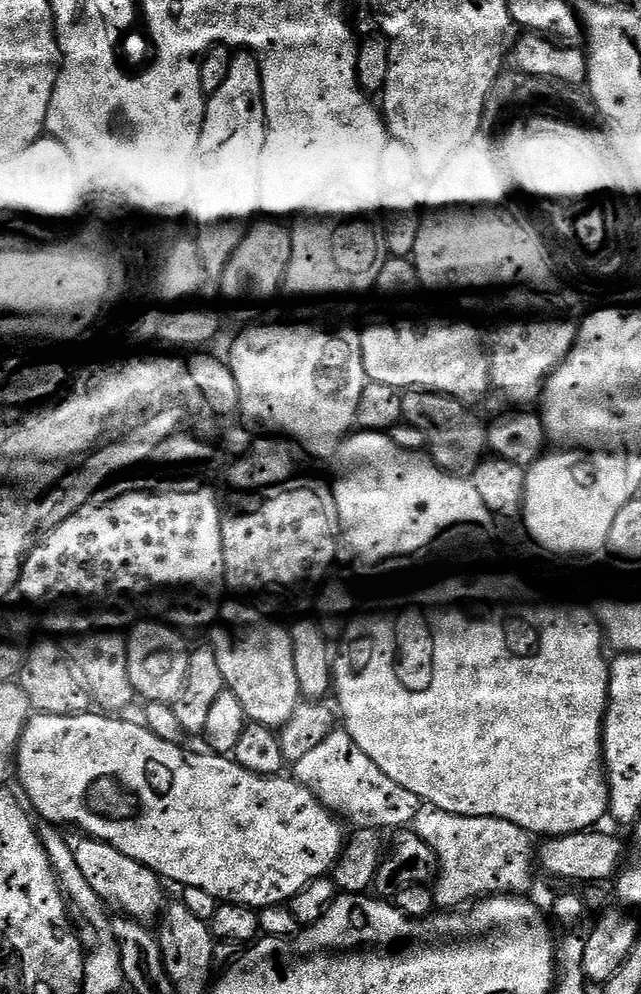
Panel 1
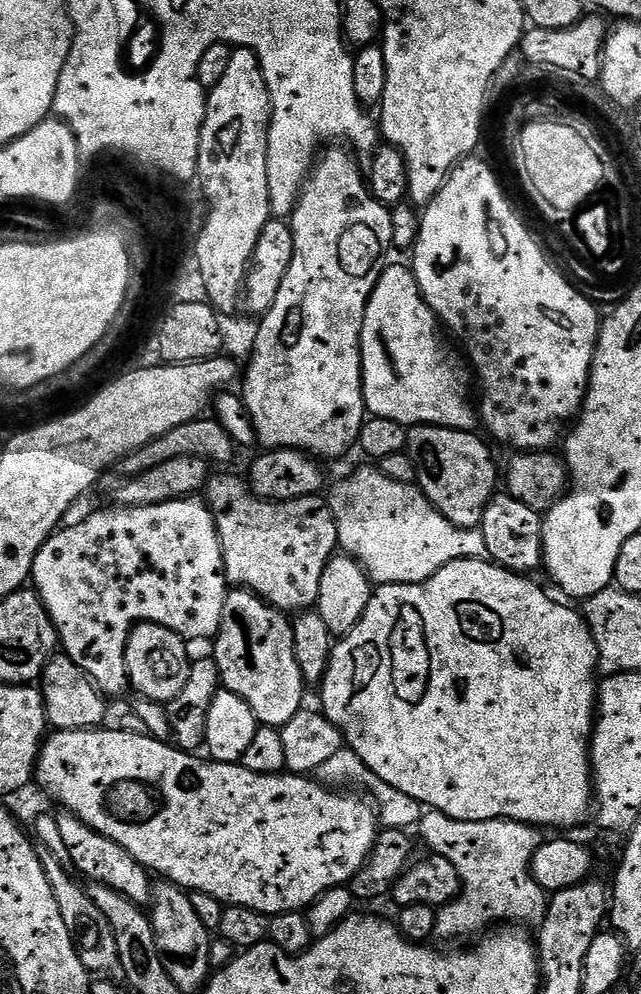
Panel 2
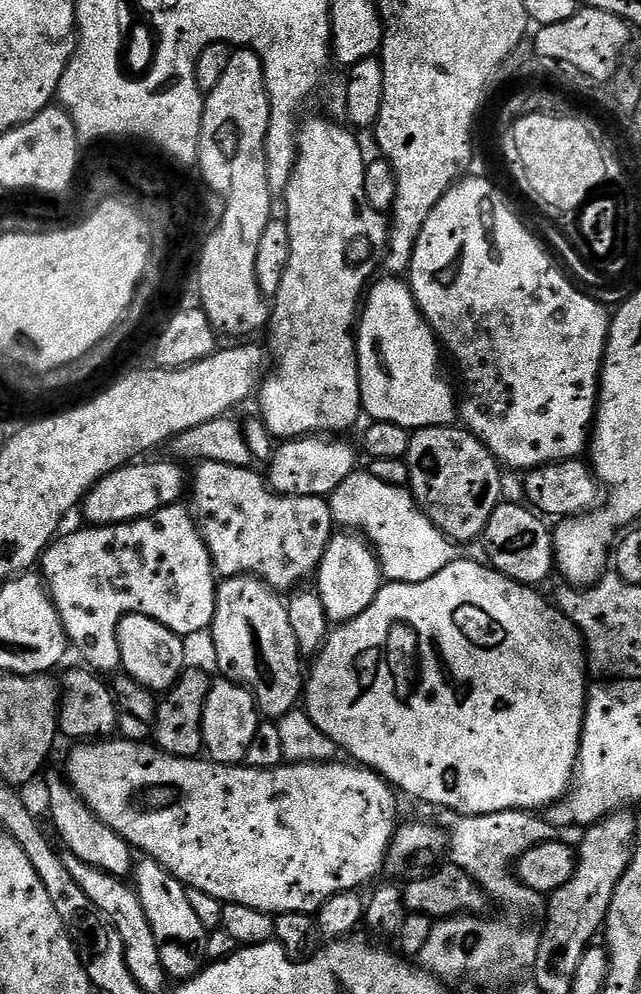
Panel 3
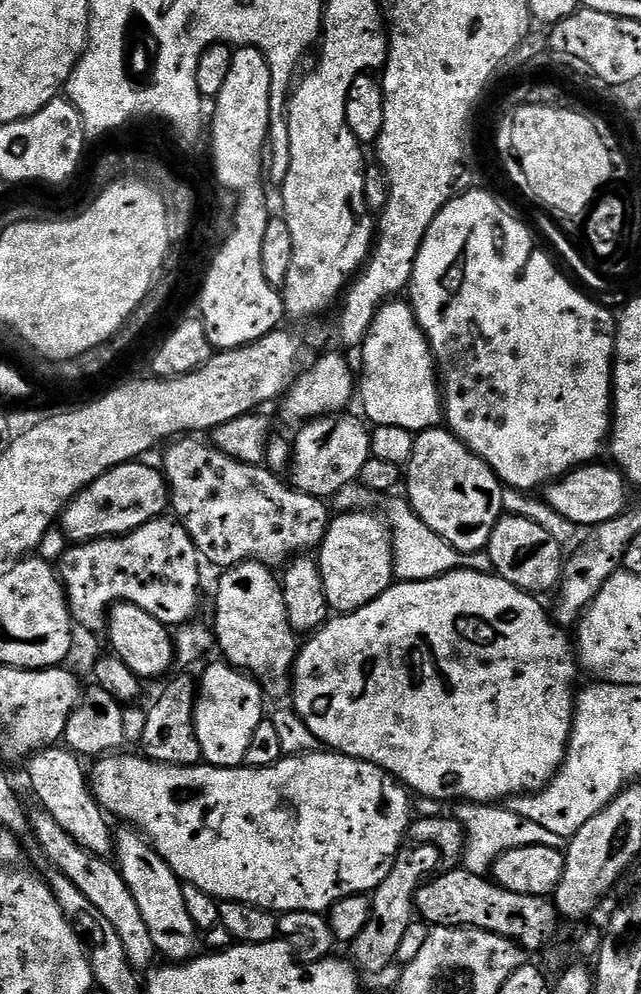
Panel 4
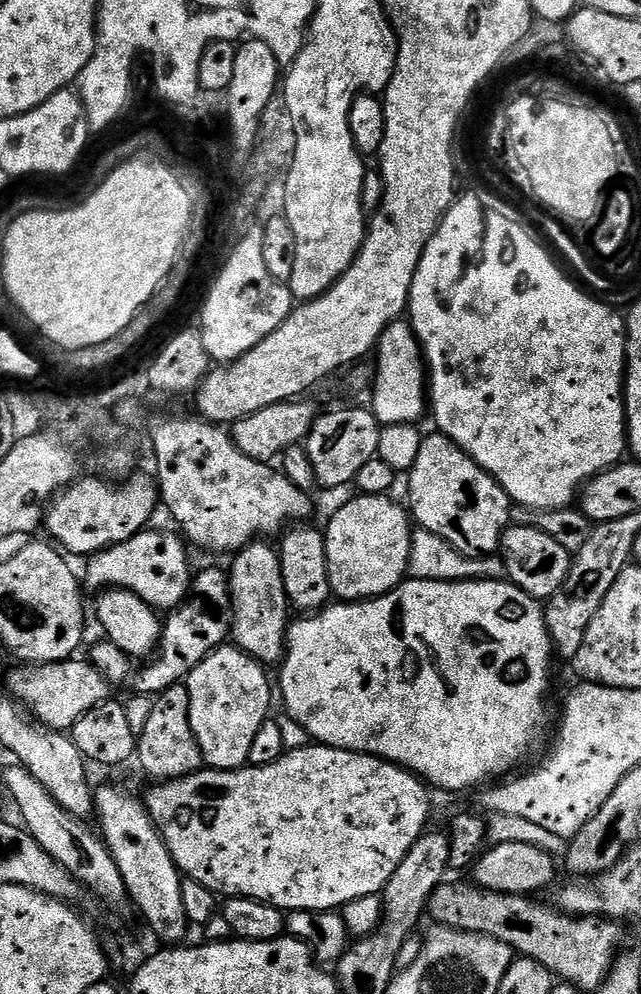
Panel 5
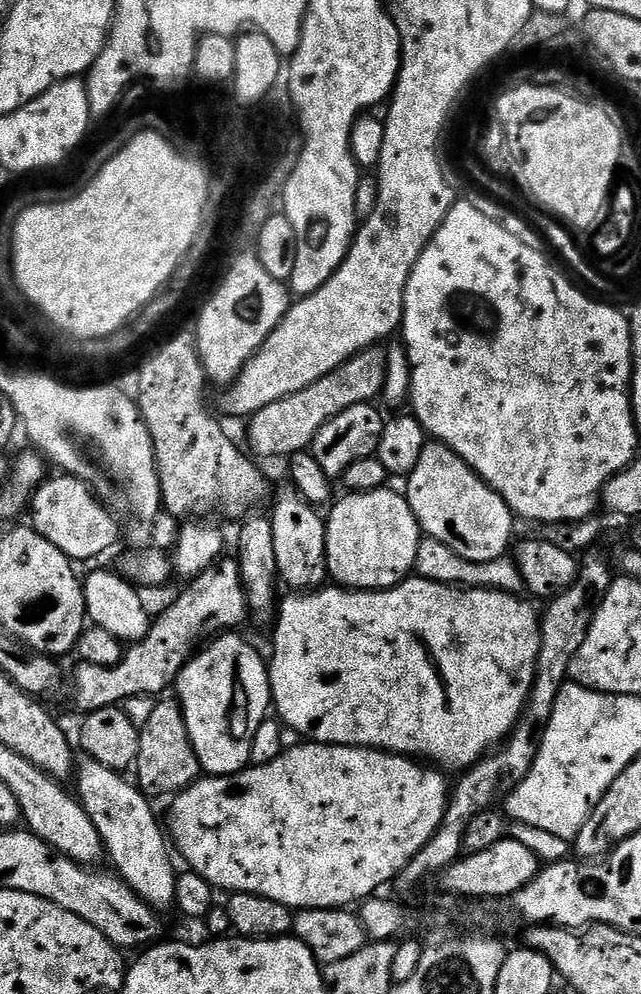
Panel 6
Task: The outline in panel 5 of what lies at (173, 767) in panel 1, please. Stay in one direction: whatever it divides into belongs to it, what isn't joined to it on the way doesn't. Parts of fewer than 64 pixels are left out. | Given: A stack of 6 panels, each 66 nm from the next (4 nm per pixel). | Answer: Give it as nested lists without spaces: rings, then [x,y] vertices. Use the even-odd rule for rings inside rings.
[[[312,742],[305,748],[285,751],[284,756],[278,758],[278,762],[270,762],[270,766],[245,766],[234,768],[231,772],[201,770],[186,778],[157,783],[148,792],[146,807],[148,817],[155,822],[176,867],[187,879],[202,882],[202,886],[216,893],[217,897],[241,896],[261,900],[263,904],[272,904],[288,912],[330,912],[343,909],[344,905],[354,902],[354,898],[383,893],[386,882],[390,882],[390,874],[398,870],[398,862],[406,858],[410,846],[414,846],[414,842],[418,842],[418,838],[429,827],[428,815],[432,812],[432,800],[428,797],[428,792],[430,793],[430,788],[425,781],[399,764],[380,760],[377,756],[366,756],[363,752],[347,752]]]

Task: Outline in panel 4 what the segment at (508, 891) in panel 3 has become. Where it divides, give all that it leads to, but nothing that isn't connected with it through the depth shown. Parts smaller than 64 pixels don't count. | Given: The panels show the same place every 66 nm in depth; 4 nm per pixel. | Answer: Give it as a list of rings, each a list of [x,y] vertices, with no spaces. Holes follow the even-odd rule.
[[[460,802],[455,805],[454,817],[464,828],[467,844],[464,850],[463,867],[469,872],[481,874],[491,873],[494,862],[506,850],[514,850],[522,846],[550,846],[551,848],[563,849],[566,844],[565,837],[545,830],[534,822],[522,818],[522,814],[514,814],[506,806],[493,802],[490,804],[473,804]]]

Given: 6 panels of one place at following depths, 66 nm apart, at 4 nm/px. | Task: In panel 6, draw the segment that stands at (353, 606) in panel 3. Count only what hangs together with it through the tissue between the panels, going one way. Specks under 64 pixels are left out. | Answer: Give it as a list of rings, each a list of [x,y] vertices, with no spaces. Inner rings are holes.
[[[385,486],[373,492],[348,492],[331,505],[332,513],[326,516],[326,554],[329,577],[339,587],[394,588],[415,569],[422,539],[420,523],[414,510],[410,510],[407,495],[399,496],[390,489]]]

